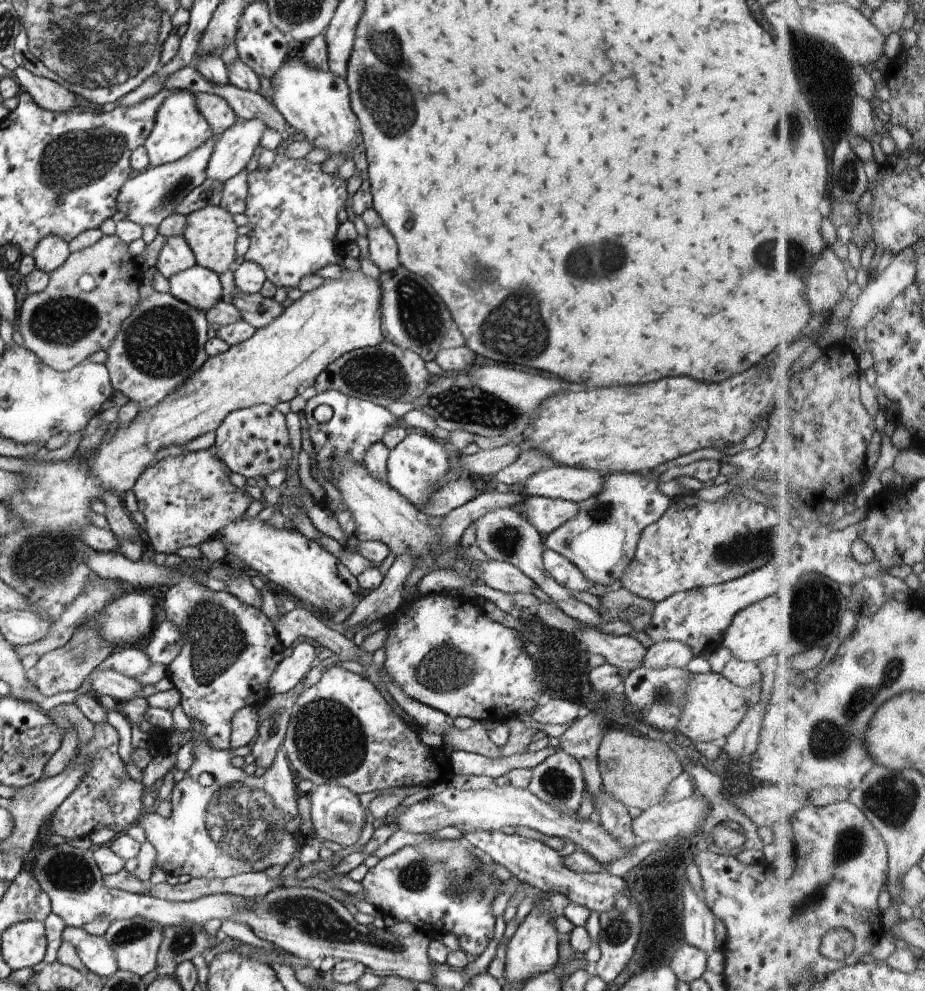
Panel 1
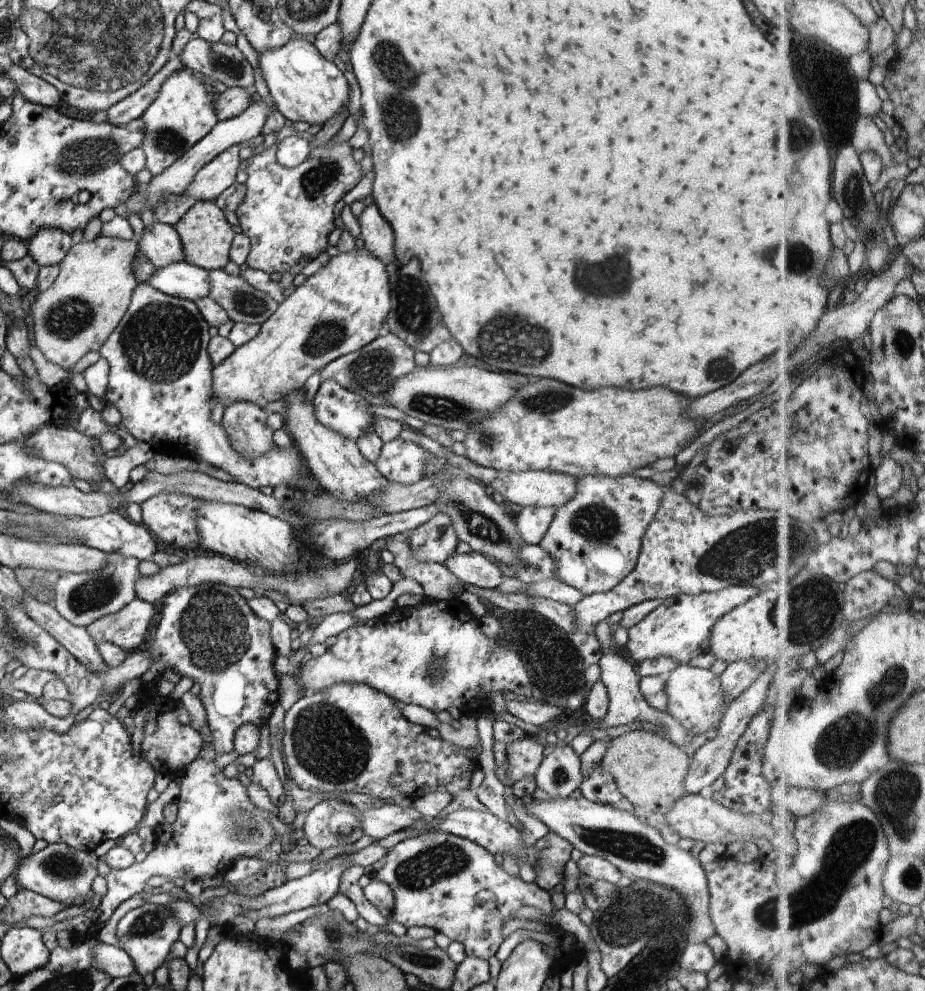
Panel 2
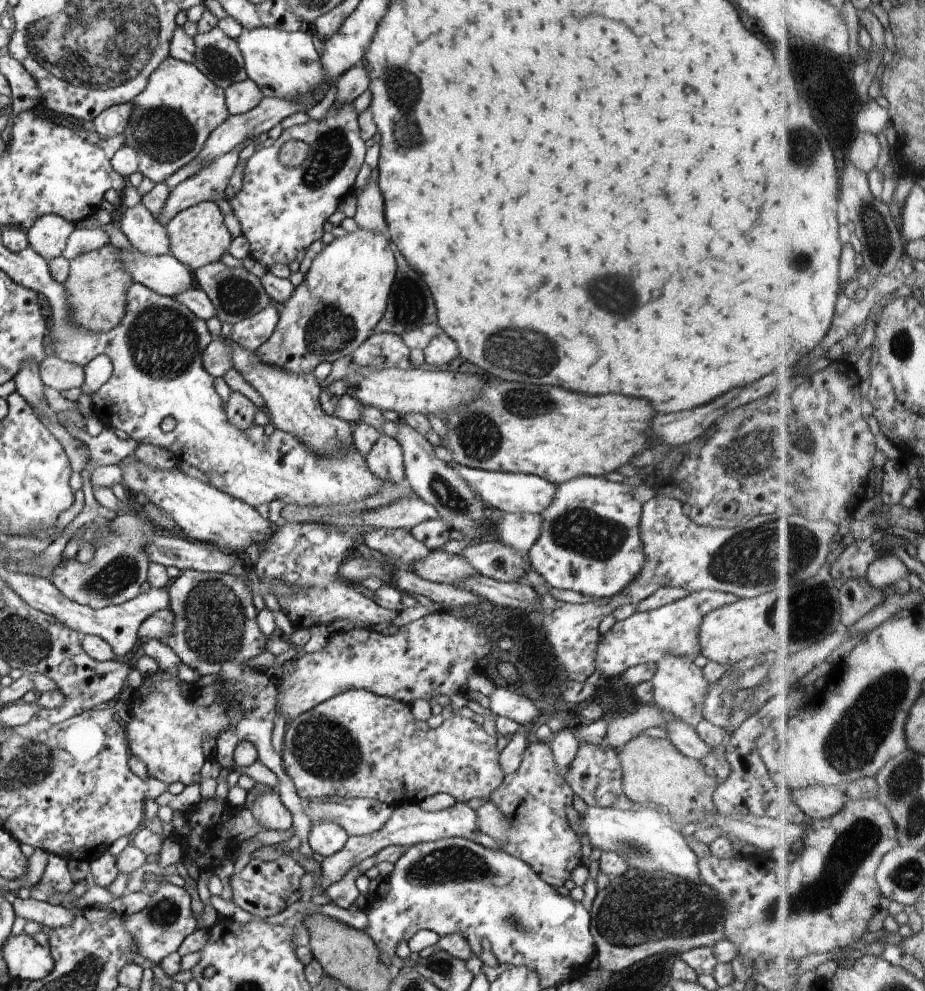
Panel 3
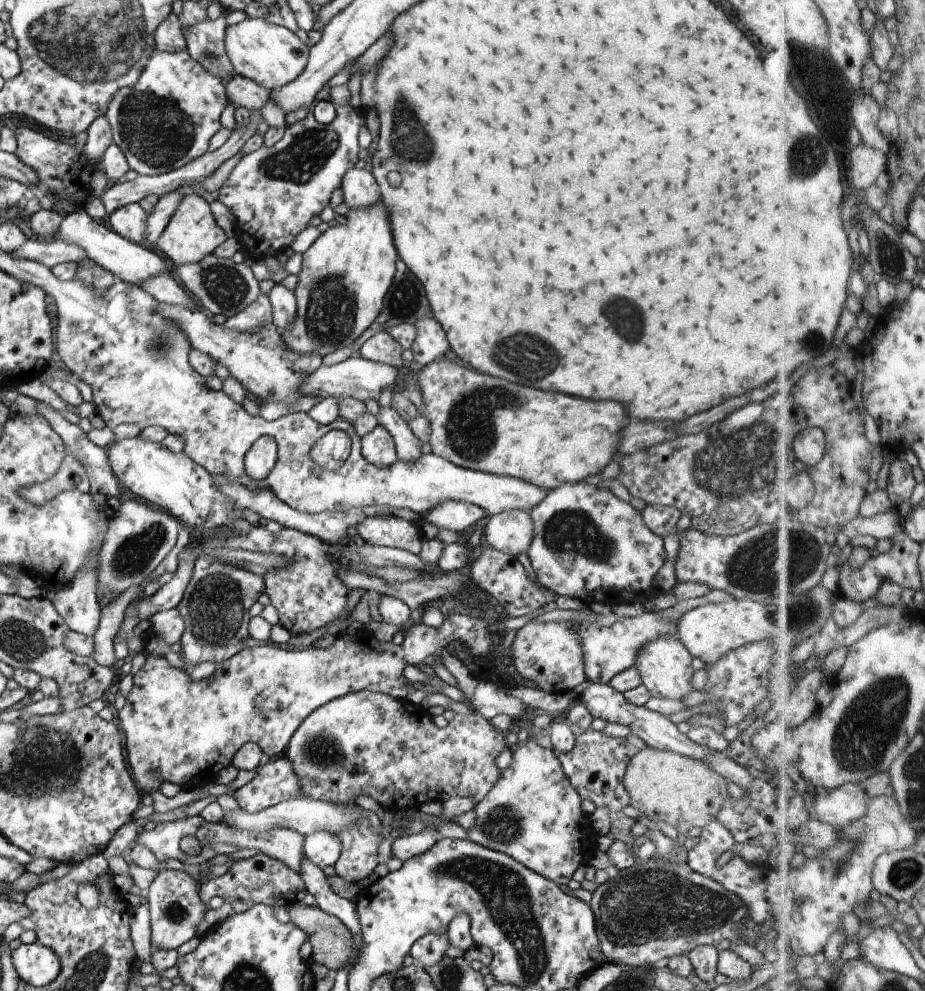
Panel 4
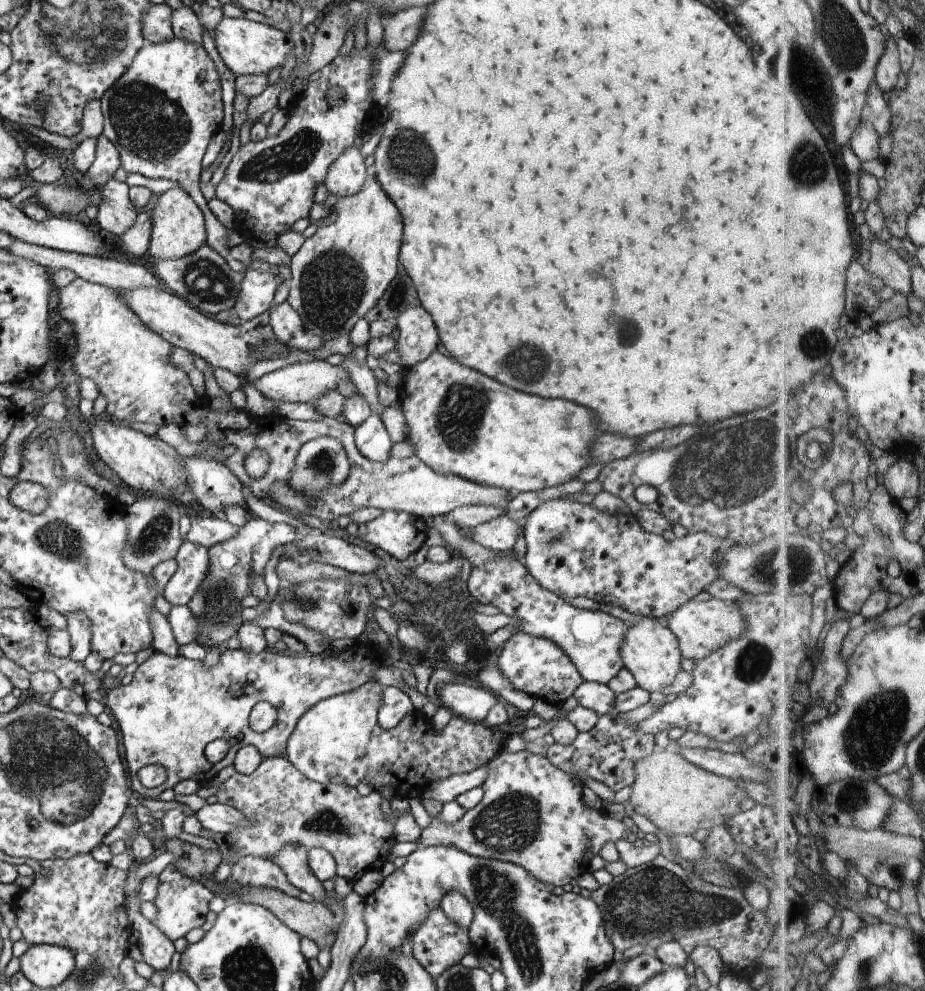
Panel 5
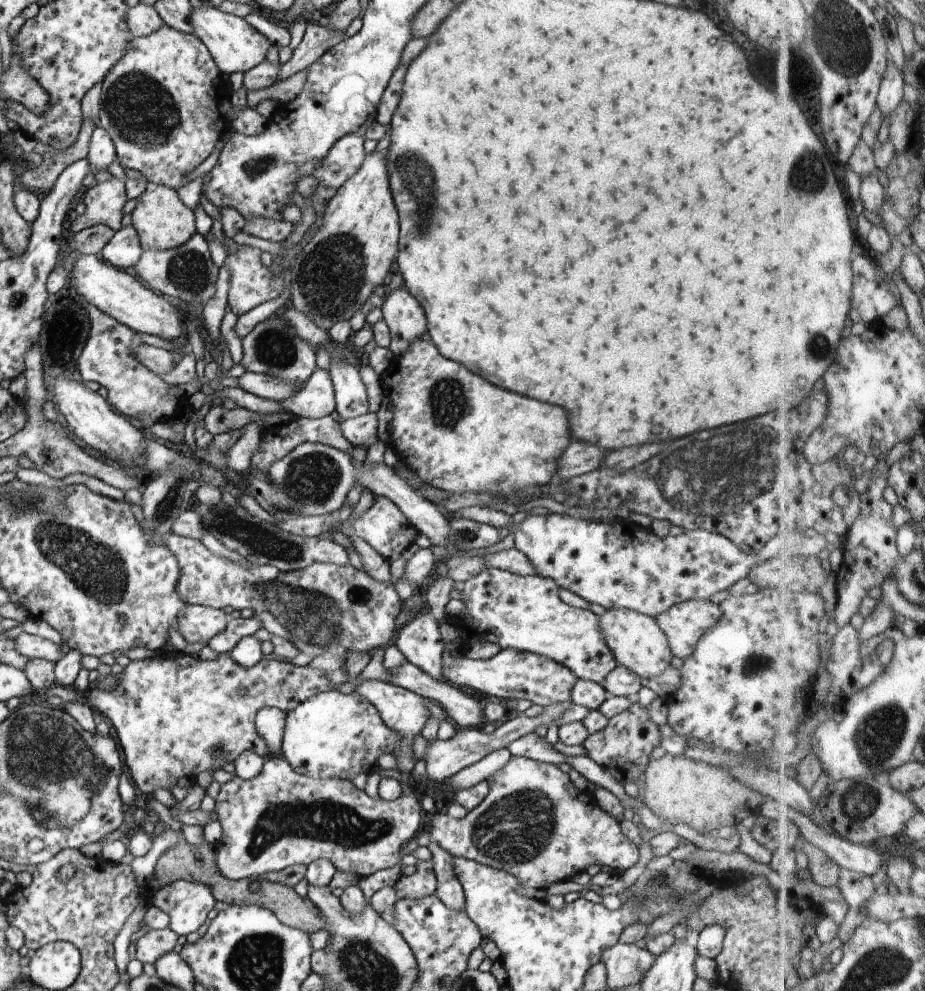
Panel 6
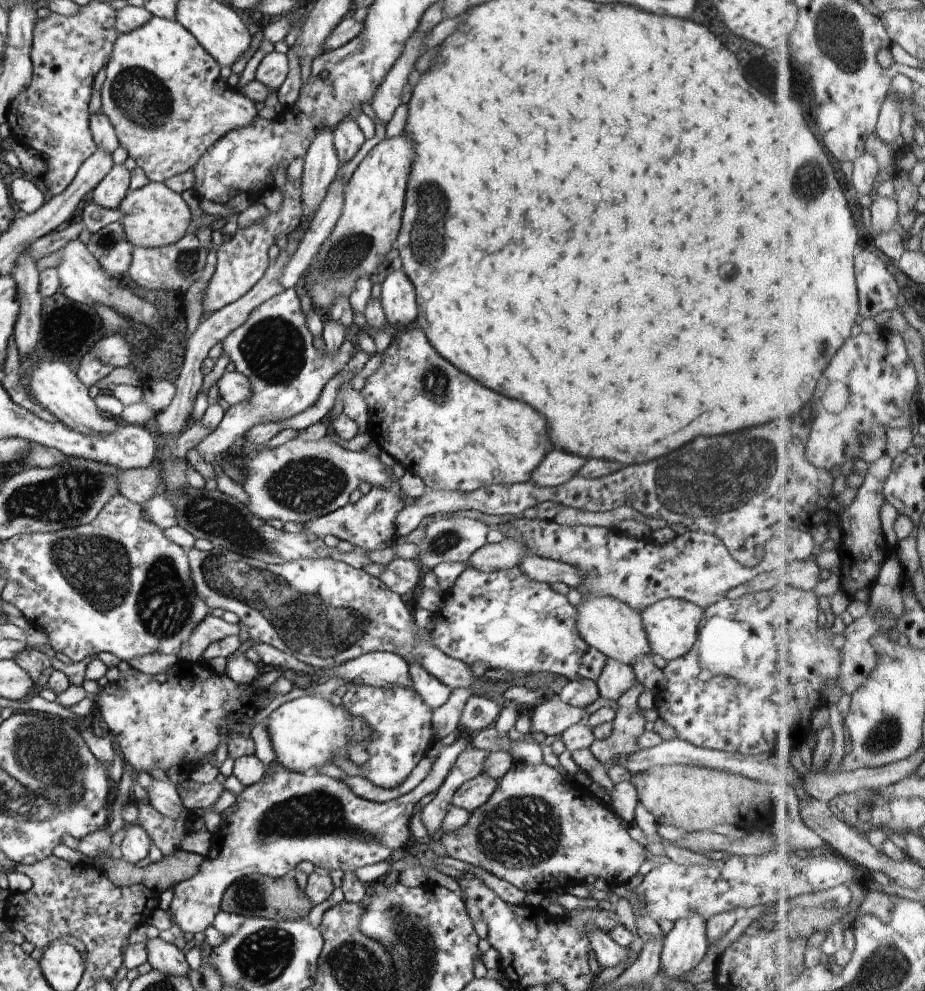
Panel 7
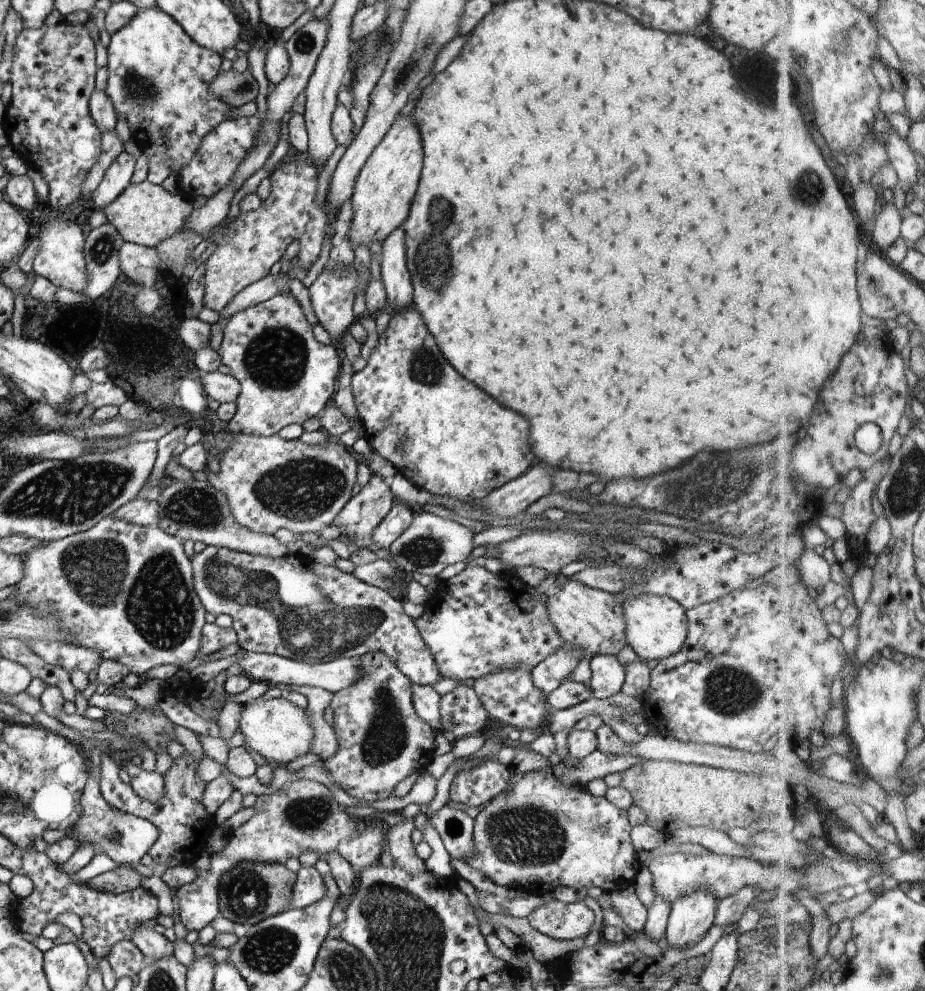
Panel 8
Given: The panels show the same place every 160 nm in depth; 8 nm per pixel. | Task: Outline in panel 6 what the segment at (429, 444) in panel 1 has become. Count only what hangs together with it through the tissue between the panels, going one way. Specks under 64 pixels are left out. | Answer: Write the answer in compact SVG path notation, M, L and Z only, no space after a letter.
M368 411L365 415L346 419L341 422L341 431L354 447L360 446L368 452L379 441L377 414Z

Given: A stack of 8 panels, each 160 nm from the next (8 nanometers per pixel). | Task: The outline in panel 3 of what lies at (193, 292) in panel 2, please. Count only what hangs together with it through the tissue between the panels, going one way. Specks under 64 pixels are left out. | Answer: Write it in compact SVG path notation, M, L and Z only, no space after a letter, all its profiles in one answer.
M121 249L119 253L119 259L135 282L144 284L158 294L175 297L196 287L194 271L172 254L146 256L140 251Z

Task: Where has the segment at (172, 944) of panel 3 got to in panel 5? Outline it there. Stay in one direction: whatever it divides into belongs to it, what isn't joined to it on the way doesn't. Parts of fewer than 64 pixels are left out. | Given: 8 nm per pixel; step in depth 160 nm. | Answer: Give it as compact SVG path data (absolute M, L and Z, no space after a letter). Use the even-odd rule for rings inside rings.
M286 756L264 759L251 775L237 772L220 784L217 797L220 803L237 808L249 824L226 836L226 847L234 853L230 862L220 863L212 879L224 882L237 860L248 855L271 860L285 844L295 842L305 846L307 852L312 847L328 849L335 858L337 874L348 881L355 882L368 871L381 871L391 848L398 841L394 834L395 822L406 809L410 809L407 800L392 798L395 818L386 821L380 809L381 795L373 790L363 797L356 787L314 782L307 779ZM170 863L160 873L157 889L158 893L154 899L157 915L152 924L172 942L185 937L192 928L202 927L206 920L206 914L210 910L208 904L215 896L202 882L186 876Z

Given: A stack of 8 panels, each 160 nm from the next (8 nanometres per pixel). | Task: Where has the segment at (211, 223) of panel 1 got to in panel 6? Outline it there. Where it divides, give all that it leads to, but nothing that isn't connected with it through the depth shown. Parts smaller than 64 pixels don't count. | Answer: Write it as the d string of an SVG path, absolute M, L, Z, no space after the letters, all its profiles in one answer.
M157 185L137 198L138 204L133 209L132 226L136 229L141 248L145 250L168 250L182 246L196 233L194 211L178 197L176 189Z

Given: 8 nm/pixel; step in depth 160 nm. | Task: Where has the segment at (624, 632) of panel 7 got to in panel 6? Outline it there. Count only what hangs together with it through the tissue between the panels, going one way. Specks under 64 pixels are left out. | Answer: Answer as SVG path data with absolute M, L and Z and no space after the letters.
M608 609L600 618L605 643L618 665L625 666L630 672L639 676L640 680L654 678L670 666L673 654L668 639L655 618L630 609Z

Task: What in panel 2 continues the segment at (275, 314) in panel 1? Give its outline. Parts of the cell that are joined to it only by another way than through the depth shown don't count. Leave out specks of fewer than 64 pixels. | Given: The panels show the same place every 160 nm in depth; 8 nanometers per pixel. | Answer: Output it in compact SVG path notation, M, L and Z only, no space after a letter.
M224 269L209 271L209 293L235 323L261 325L276 312L277 303L266 292L259 291L243 276L228 275Z

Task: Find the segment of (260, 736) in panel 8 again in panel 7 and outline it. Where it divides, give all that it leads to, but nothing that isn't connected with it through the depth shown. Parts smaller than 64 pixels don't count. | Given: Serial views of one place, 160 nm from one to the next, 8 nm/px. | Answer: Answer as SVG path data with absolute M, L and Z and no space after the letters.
M304 696L282 704L268 716L266 728L268 728L268 738L272 744L272 750L276 754L276 762L287 770L306 774L309 774L310 770L317 771L318 768L331 764L334 756L348 759L348 748L352 744L359 744L363 749L366 749L372 735L370 728L362 722L362 718L354 718L348 714L348 710L344 706L334 706L330 700L318 698L318 696Z

